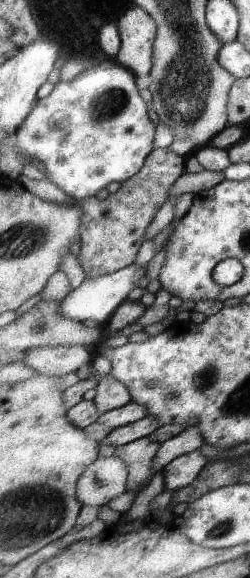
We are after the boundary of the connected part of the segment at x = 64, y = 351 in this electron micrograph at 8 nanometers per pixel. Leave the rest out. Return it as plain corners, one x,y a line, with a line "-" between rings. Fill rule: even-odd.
45,346
33,348
25,362
49,376
61,377
77,372
86,364
92,365
94,351
87,346

